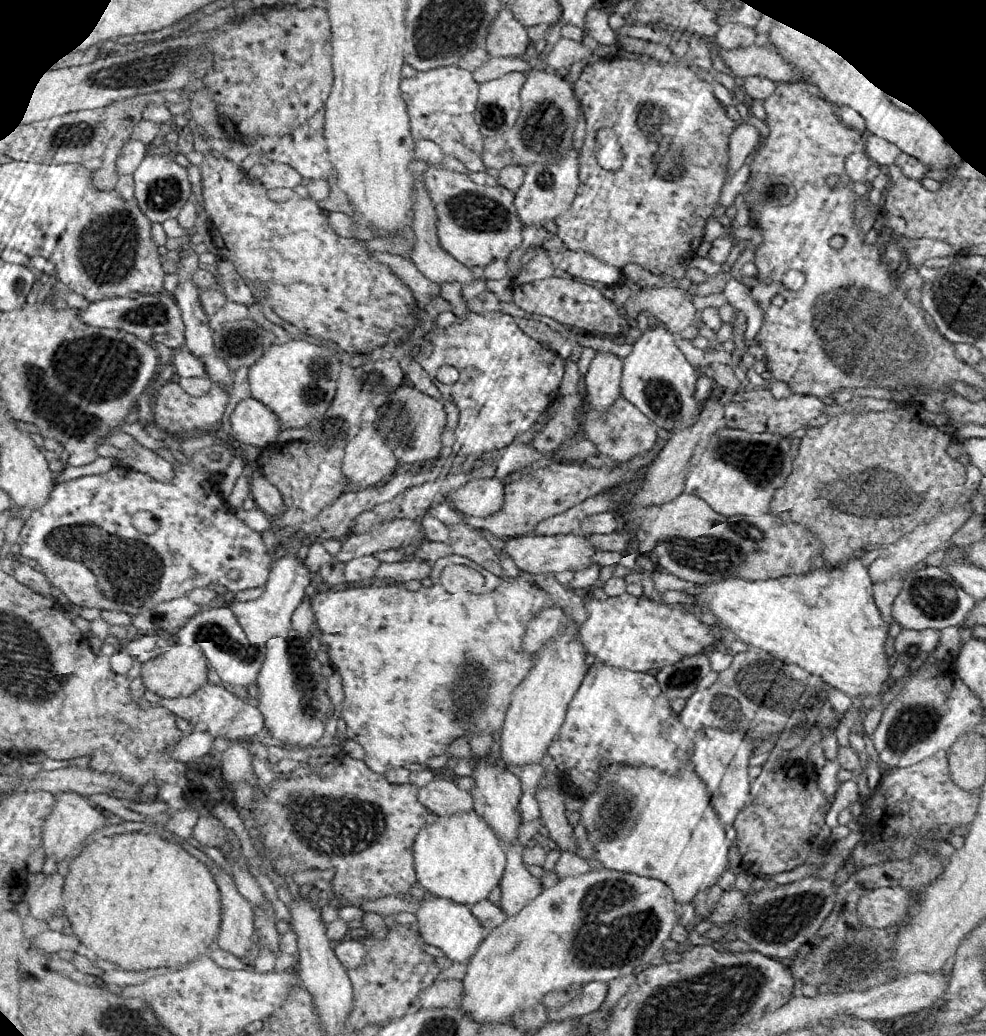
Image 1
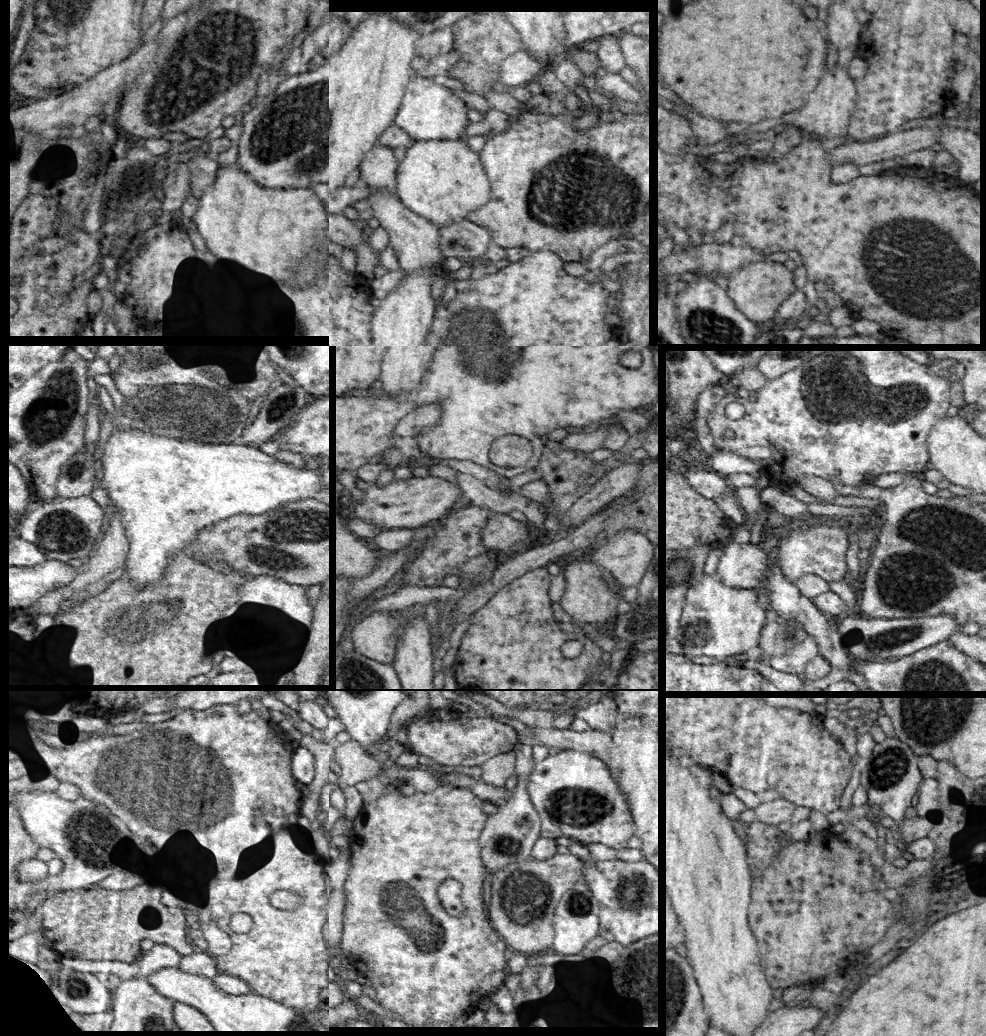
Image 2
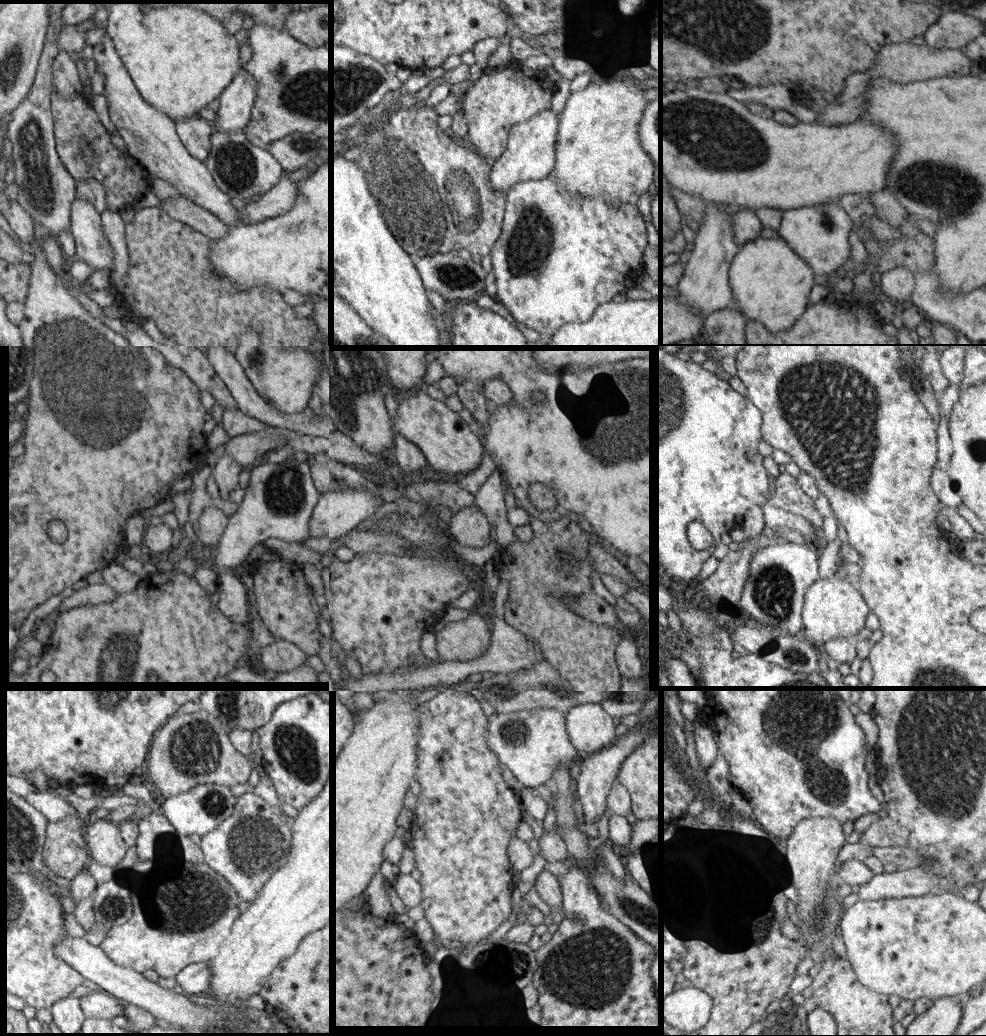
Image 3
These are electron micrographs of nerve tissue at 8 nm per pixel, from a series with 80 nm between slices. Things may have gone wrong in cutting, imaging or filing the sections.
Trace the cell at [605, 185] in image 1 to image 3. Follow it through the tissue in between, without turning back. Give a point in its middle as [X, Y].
[94, 728]

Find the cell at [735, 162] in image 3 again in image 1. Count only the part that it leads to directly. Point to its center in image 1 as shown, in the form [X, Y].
[598, 925]

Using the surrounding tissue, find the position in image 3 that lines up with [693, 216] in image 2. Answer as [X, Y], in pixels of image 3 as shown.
[859, 520]

